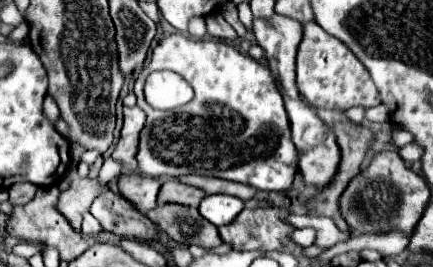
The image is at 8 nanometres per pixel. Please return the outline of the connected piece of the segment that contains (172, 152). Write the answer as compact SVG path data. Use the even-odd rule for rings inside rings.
M174 33L164 37L156 45L150 65L142 69L142 73L134 83L134 93L138 97L138 107L146 113L146 125L140 131L140 143L136 153L138 169L142 173L150 177L158 175L178 177L194 173L228 179L236 183L248 183L260 191L286 191L292 185L294 175L298 171L298 151L290 139L290 123L282 103L282 95L274 85L266 65L254 61L250 55L236 51L232 45L226 45L220 39L194 41L182 33ZM156 69L170 69L170 71L178 69L178 73L192 83L194 99L184 107L178 107L176 111L152 109L144 99L142 87L144 79Z

